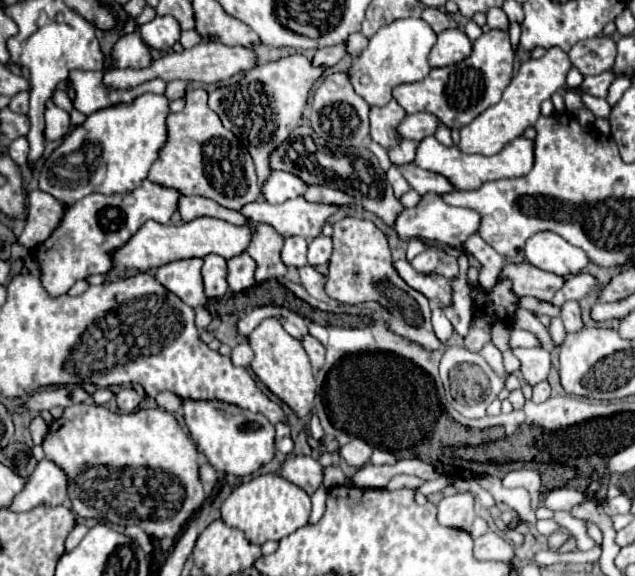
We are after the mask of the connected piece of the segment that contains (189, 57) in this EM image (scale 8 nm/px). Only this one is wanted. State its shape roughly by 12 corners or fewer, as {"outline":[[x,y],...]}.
{"outline":[[199,43],[167,53],[145,71],[109,71],[107,87],[153,75],[217,83],[257,67],[253,49]]}

